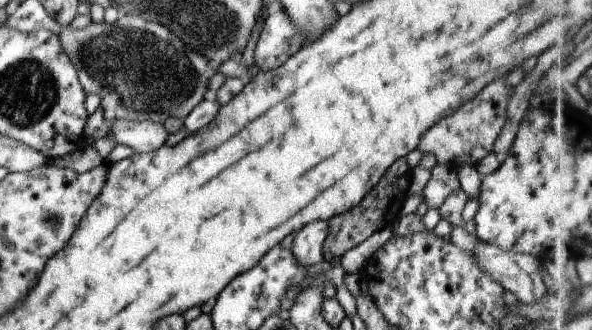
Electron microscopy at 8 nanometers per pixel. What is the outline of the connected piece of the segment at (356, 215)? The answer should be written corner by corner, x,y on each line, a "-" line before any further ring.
405,158
396,160
381,176
380,182
362,198
360,204
327,219
328,234
323,244
323,254
328,252
333,257
341,258
345,252
352,250
352,248
364,242
366,238
370,238
374,232
394,226
400,218
402,204
410,195
412,175
413,169
408,166

